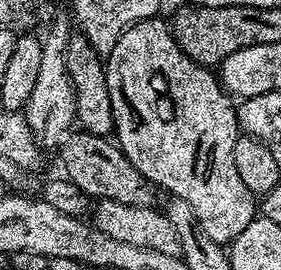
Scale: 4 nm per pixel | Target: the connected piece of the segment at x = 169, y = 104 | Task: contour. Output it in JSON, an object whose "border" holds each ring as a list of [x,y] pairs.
{"border":[[[161,17],[140,19],[115,41],[115,49],[104,60],[105,80],[111,97],[115,142],[121,151],[143,173],[154,188],[170,191],[174,199],[187,201],[203,225],[203,233],[222,245],[233,240],[251,225],[255,217],[255,197],[243,185],[235,169],[235,141],[239,134],[234,96],[221,85],[210,68],[196,63],[175,41],[170,24]]]}

